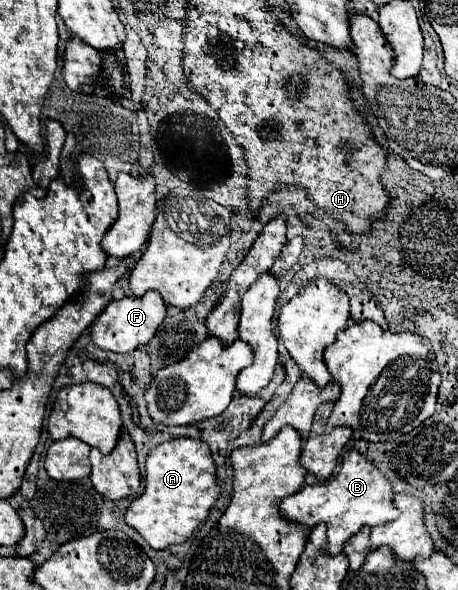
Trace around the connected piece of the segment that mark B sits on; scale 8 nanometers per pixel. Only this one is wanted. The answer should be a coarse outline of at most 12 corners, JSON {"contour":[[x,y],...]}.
{"contour":[[356,449],[326,483],[282,499],[282,515],[328,523],[330,553],[364,525],[398,519],[392,483]]}

